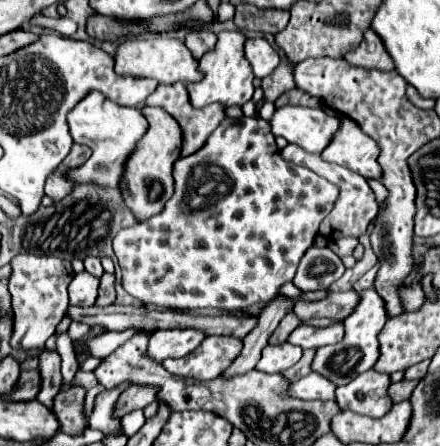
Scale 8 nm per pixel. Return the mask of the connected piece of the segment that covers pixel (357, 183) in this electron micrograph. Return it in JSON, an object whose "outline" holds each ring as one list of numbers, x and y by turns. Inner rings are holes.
{"outline":[[287,144,283,150,281,150,281,156,289,162,295,162,299,166,305,166,309,170,313,170,315,174,323,176,325,180,329,180,331,184,335,184,339,188,339,196,335,200,335,206,333,210,325,216,325,220,321,222,321,228,319,228,319,234,325,236,327,240,339,240,343,236,353,236,353,238,359,238,365,234,367,226,373,222,375,214,377,214,377,202,375,202,375,196,367,184,367,180,355,172,351,172,349,168,343,168,339,164,331,164,331,162,325,162,319,154,311,154,311,152,305,152,303,148,299,148,297,144]]}

